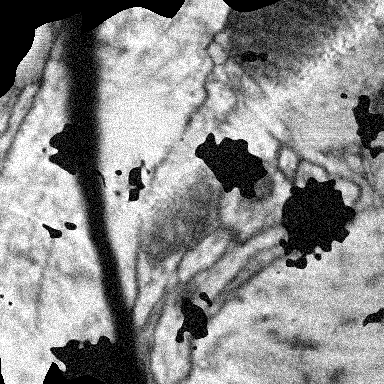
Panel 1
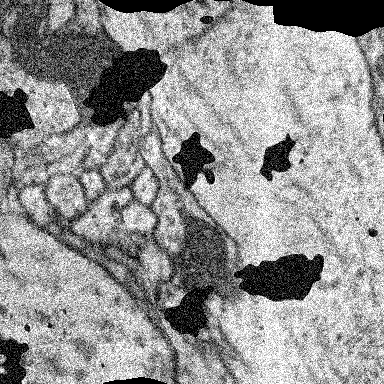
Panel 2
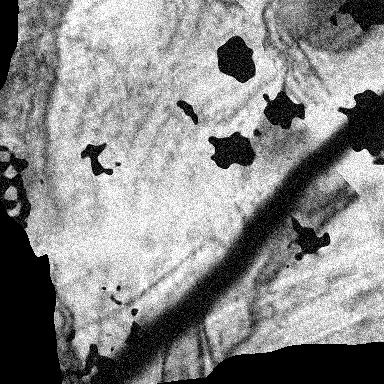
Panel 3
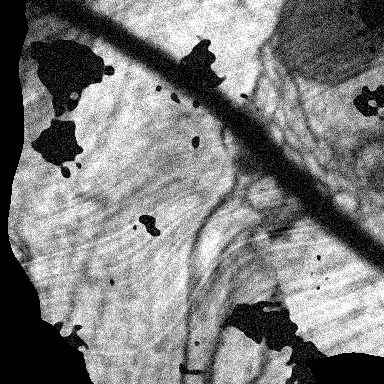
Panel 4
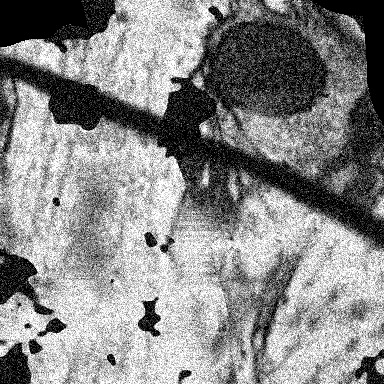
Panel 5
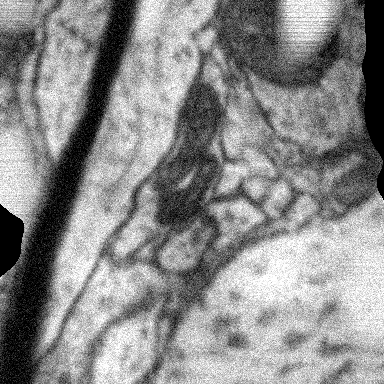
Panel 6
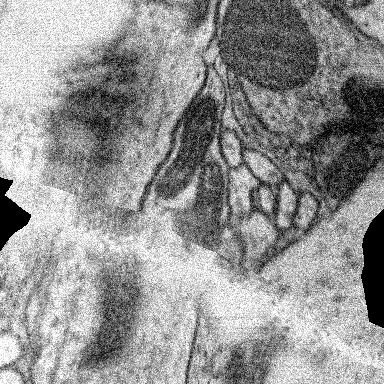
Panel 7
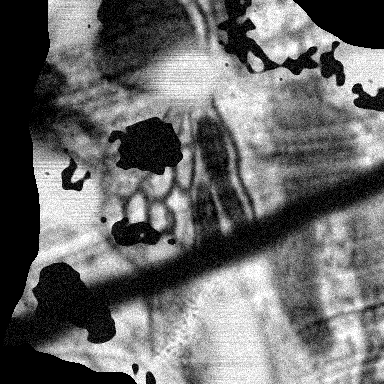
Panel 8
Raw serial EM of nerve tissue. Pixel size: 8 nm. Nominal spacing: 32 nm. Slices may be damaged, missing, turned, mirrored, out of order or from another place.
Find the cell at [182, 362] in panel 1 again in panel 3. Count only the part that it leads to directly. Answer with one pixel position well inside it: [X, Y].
[228, 319]

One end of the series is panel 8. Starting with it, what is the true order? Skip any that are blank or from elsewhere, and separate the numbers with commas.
8, 7, 6, 5, 4, 3, 2, 1

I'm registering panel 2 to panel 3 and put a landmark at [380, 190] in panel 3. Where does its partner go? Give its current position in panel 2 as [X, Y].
[38, 283]

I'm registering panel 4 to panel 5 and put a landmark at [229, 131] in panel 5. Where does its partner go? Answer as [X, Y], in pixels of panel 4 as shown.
[290, 101]

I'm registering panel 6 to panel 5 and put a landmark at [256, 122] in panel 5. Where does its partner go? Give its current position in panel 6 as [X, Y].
[267, 90]

